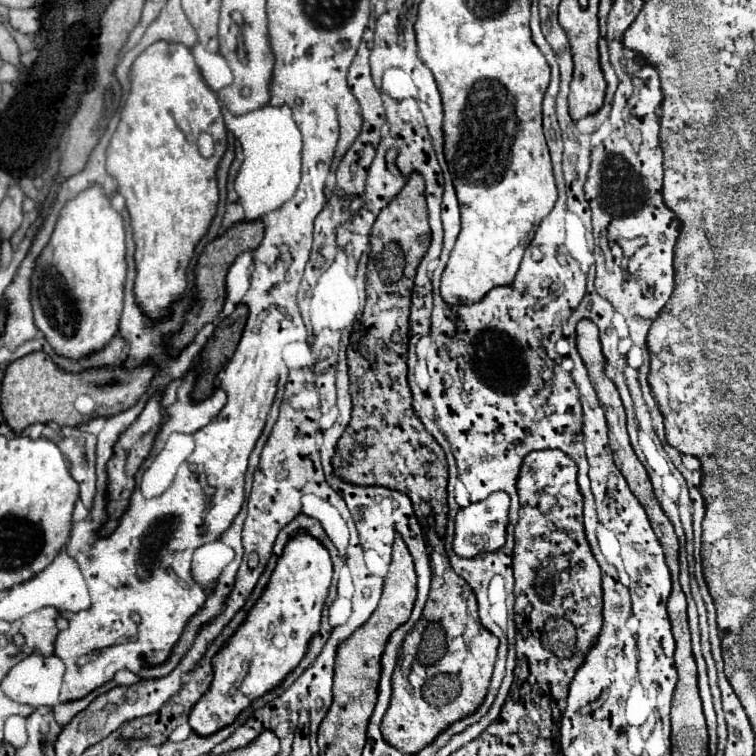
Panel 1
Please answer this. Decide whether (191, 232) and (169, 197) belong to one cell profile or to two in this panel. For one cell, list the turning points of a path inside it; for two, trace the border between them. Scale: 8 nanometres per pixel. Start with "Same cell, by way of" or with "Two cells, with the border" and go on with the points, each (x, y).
Same cell, by way of (182, 216)

